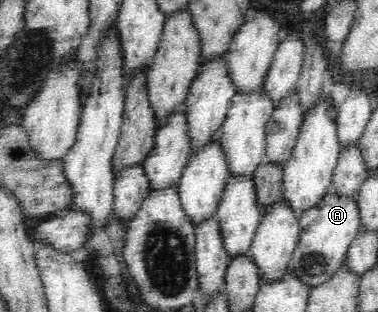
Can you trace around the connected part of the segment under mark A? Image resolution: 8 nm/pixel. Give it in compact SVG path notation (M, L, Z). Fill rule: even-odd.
M327 189L316 204L309 206L309 209L305 209L301 213L298 221L301 233L299 233L299 241L292 255L290 267L310 287L327 281L346 260L351 241L362 229L362 218L357 199L357 193L339 194L335 190Z

